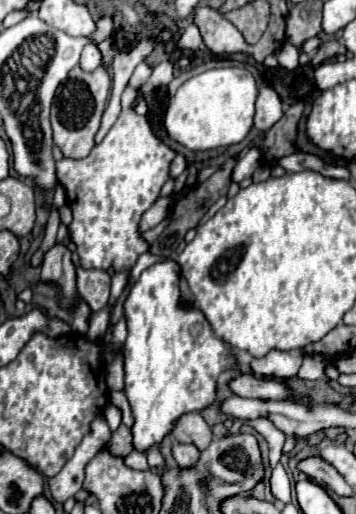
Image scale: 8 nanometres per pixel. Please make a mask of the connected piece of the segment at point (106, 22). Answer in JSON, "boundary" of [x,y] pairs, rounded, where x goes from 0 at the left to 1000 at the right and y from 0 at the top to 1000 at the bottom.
{"boundary":[[[284,33],[272,41],[272,60],[256,68],[261,80],[289,80],[306,72],[306,64],[317,60],[317,37],[312,33]]]}

